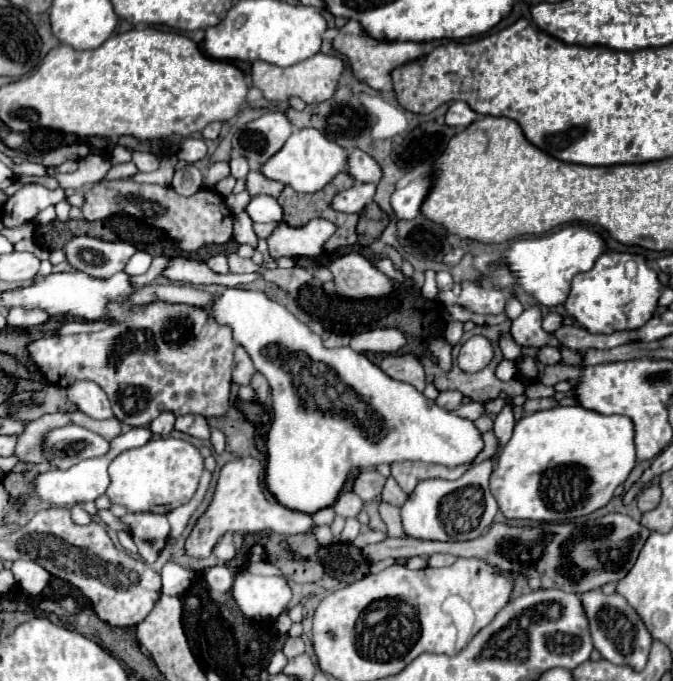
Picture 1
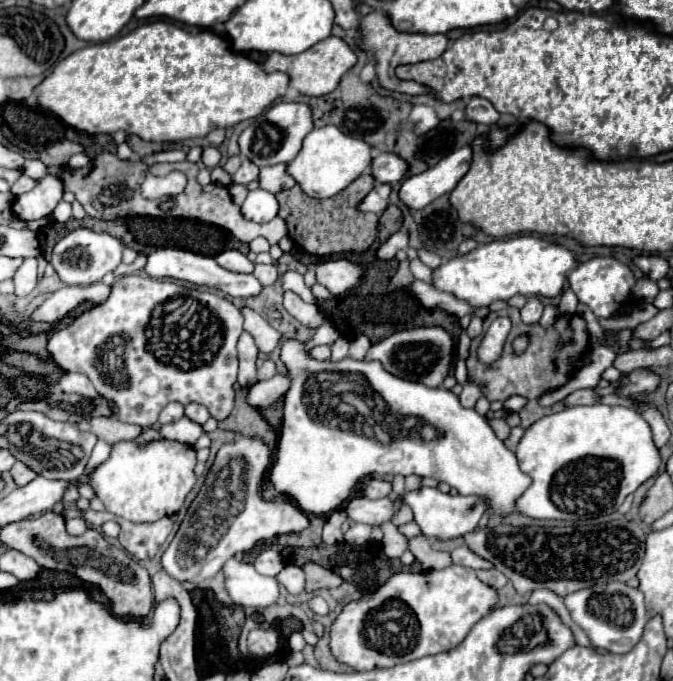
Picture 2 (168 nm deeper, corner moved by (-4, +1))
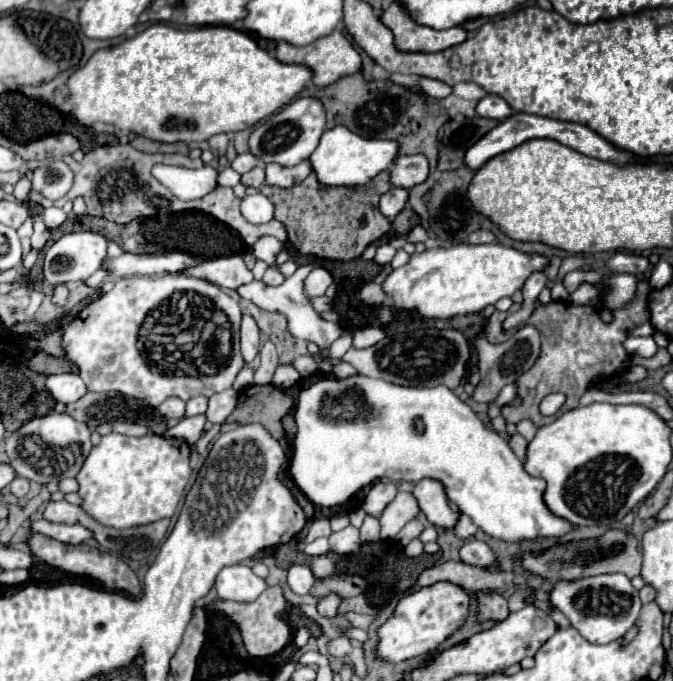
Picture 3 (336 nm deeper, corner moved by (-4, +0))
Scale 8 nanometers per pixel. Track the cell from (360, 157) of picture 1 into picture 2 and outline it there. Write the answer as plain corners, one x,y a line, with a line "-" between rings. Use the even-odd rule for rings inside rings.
385,152
385,154
379,154
373,158
371,170
373,170
377,184
397,184
405,178
409,164
399,154

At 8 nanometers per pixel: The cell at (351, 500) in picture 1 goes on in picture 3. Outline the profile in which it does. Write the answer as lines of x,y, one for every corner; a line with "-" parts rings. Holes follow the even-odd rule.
397,493
397,497
377,517
381,527
381,539
395,539
399,529
419,513
415,497
411,493

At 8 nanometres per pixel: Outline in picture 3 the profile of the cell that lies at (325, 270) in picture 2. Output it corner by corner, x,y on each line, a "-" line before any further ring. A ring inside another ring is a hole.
317,267
313,269
307,279
305,279
305,293
309,297
315,297
315,295
325,295
327,287
333,283
333,275
325,269
325,267

